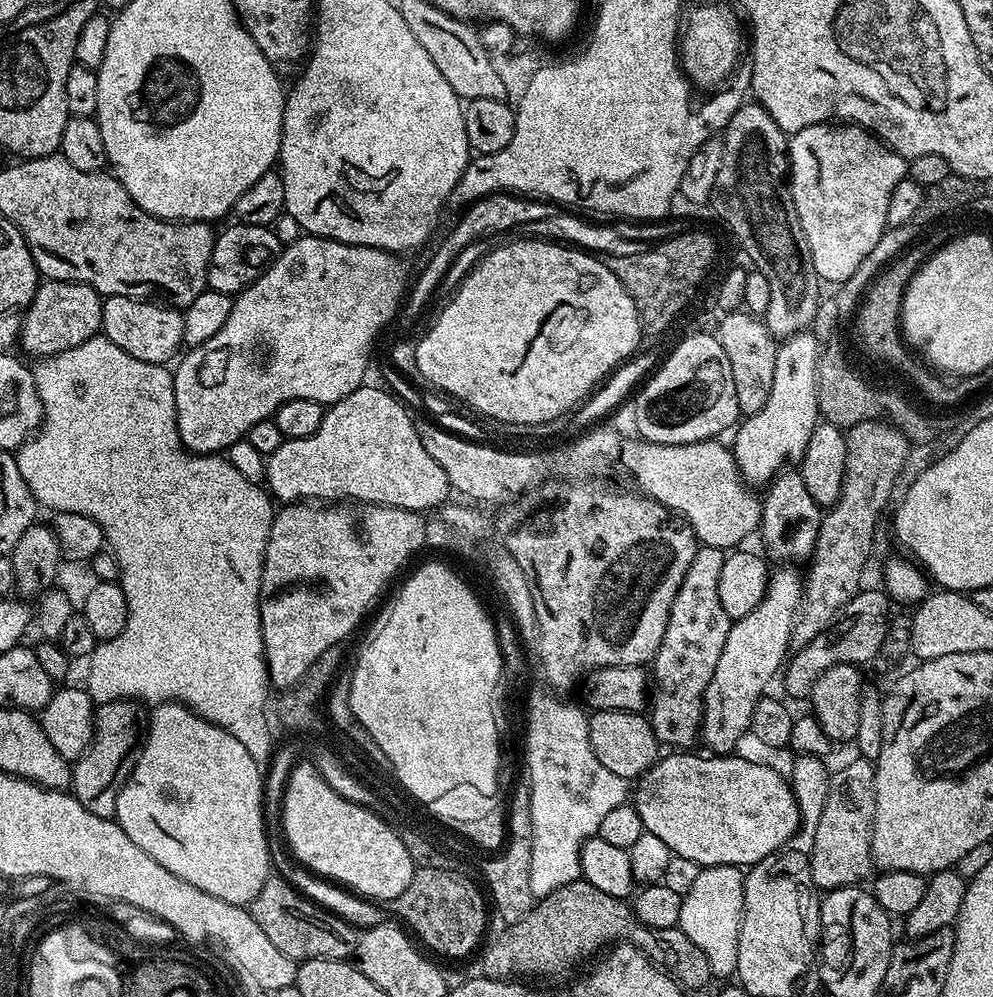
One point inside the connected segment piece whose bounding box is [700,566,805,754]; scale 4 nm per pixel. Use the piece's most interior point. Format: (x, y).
(755, 648)

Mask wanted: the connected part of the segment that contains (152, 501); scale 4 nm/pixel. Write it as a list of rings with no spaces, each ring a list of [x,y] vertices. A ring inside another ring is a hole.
[[[103,334],[91,336],[89,340],[82,342],[82,346],[74,346],[53,356],[37,359],[32,368],[32,377],[44,407],[44,419],[34,438],[25,440],[15,453],[18,470],[22,470],[22,478],[26,478],[26,486],[31,490],[37,505],[44,507],[45,504],[52,512],[73,512],[89,516],[98,522],[98,526],[102,526],[105,541],[110,542],[111,551],[115,552],[116,560],[120,564],[118,583],[126,594],[126,630],[122,630],[118,638],[99,641],[86,660],[86,691],[93,705],[99,706],[111,700],[135,700],[148,706],[169,702],[187,704],[208,723],[216,724],[222,730],[234,734],[234,738],[238,738],[238,742],[242,742],[242,746],[250,750],[250,758],[254,758],[256,764],[267,765],[274,751],[274,743],[272,744],[272,728],[268,725],[266,708],[270,677],[268,663],[264,660],[264,639],[260,625],[260,579],[274,515],[269,493],[261,485],[242,478],[242,474],[238,474],[238,470],[234,470],[234,466],[230,466],[223,455],[189,452],[180,441],[176,425],[172,372],[165,365],[142,362],[126,354],[126,350],[114,346],[114,342],[110,342]]]

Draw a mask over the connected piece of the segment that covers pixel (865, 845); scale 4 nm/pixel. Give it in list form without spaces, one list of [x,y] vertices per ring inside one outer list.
[[[855,758],[840,769],[835,769],[830,778],[830,794],[822,818],[814,830],[814,844],[808,857],[812,868],[813,882],[817,889],[851,888],[869,879],[872,863],[872,823],[876,809],[873,761]]]

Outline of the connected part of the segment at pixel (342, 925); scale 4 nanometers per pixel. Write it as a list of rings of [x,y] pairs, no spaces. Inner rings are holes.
[[[268,879],[262,890],[258,890],[258,898],[254,898],[250,905],[254,922],[262,926],[266,938],[270,938],[270,942],[274,942],[274,946],[278,946],[282,954],[297,962],[348,960],[355,953],[360,937],[357,925],[350,924],[335,912],[320,907],[293,887],[287,879],[284,880]]]

